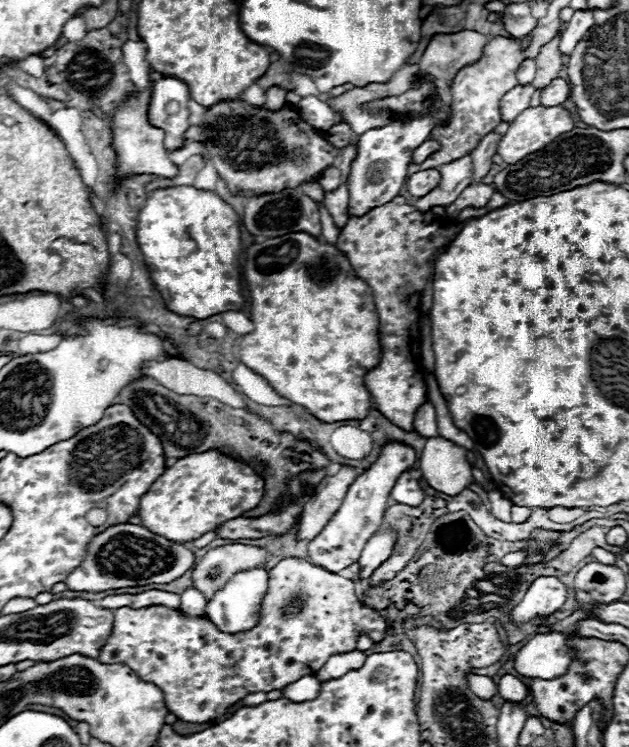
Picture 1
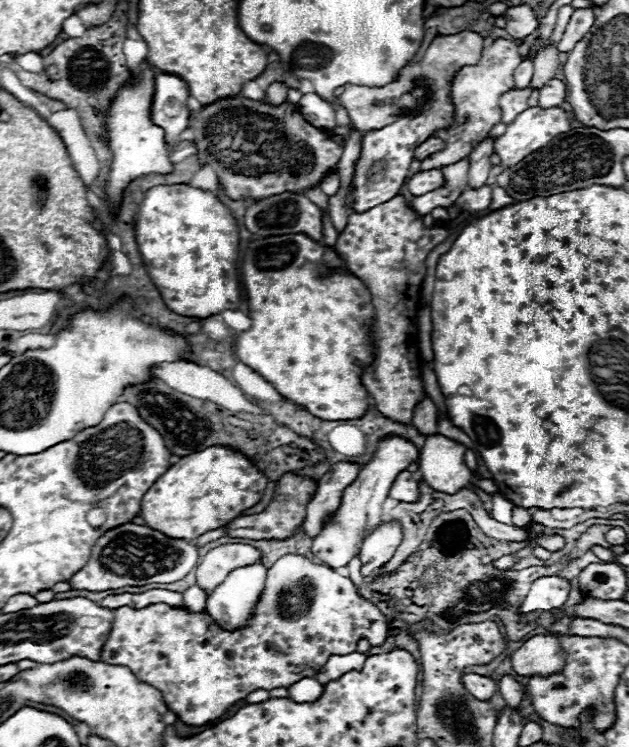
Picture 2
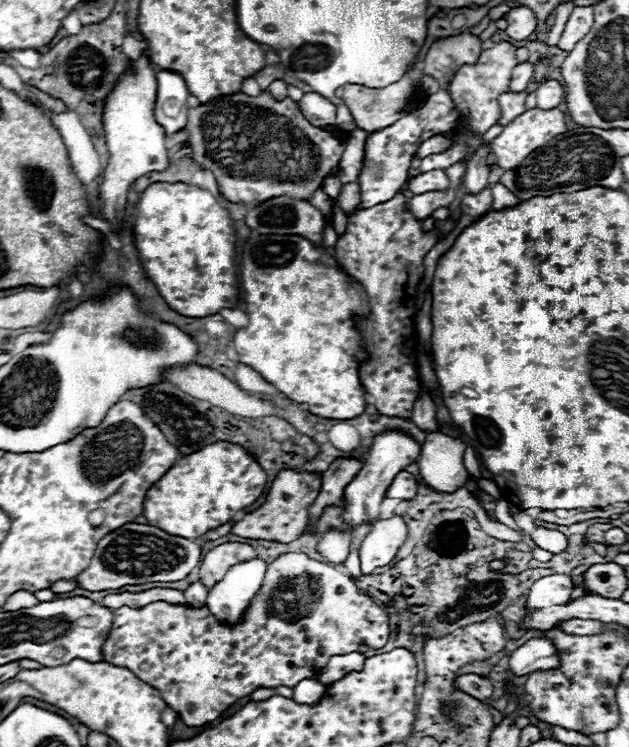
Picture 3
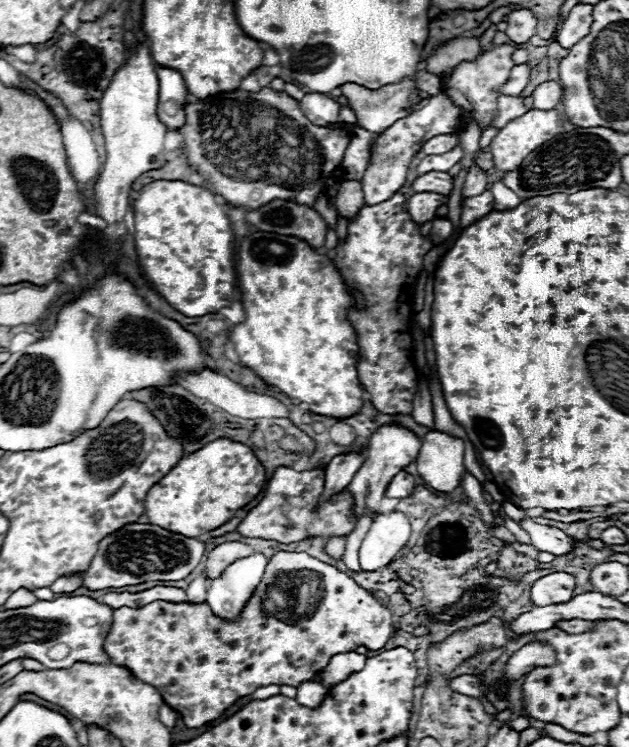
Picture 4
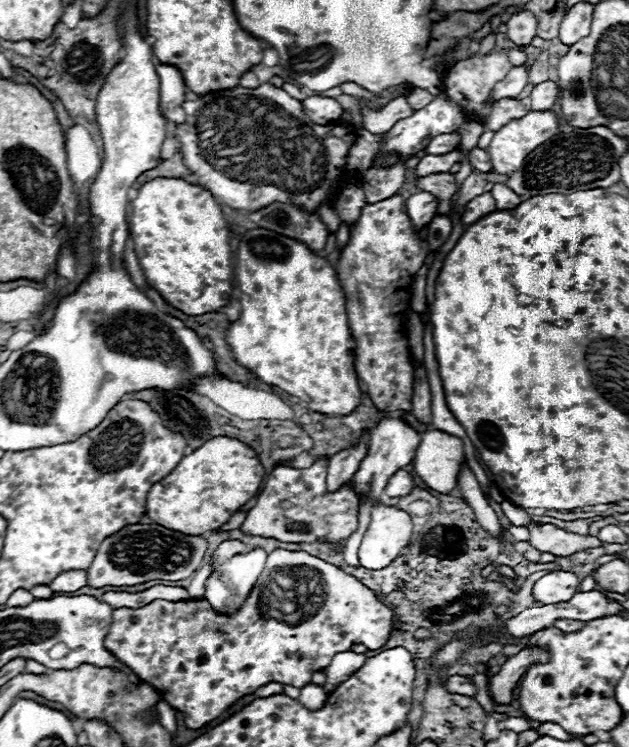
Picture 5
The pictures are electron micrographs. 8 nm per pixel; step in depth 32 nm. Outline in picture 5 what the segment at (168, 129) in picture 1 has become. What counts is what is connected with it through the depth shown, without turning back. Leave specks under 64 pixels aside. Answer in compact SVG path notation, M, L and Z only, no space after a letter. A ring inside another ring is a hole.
M158 60L154 64L156 64L158 78L160 78L160 112L162 112L162 116L174 124L184 122L186 114L182 110L182 102L184 102L184 94L186 94L186 84L184 84L180 70L176 70L176 66L168 66Z

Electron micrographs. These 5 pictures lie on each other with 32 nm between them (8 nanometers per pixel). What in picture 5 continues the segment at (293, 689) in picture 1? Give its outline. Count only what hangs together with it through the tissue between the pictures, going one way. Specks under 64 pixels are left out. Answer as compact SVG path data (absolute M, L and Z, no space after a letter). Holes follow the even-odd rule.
M306 684L302 690L300 690L300 698L298 702L308 708L308 710L320 710L320 706L324 706L328 694L322 686L316 686L316 684Z

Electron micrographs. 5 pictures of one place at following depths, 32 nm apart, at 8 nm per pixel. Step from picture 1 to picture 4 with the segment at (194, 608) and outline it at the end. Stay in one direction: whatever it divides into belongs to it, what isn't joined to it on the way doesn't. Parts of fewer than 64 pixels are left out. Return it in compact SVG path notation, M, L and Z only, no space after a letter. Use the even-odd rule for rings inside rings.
M200 572L190 582L190 586L186 588L186 594L188 594L188 602L204 602L206 600L206 574L204 572Z

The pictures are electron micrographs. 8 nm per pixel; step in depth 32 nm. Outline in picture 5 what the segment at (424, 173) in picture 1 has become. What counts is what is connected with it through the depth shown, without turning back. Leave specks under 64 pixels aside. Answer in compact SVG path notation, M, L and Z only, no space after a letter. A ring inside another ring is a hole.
M450 172L430 174L426 178L418 178L416 186L418 186L418 190L430 192L432 196L436 196L436 200L438 200L437 214L448 215L450 212L450 200L458 190L454 174L450 174Z

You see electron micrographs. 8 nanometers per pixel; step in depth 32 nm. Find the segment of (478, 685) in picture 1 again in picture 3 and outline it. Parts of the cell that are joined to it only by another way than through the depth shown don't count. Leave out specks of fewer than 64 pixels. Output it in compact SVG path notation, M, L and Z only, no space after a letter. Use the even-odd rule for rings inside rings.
M478 674L458 676L458 678L456 678L456 688L464 690L466 694L472 694L474 698L480 698L480 700L486 700L486 698L492 696L492 692L494 692L492 682L488 682L486 678L482 678L482 676L478 676Z

